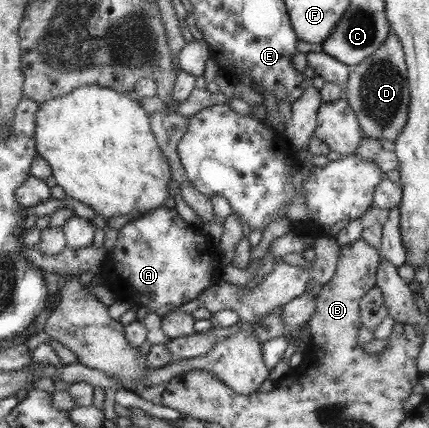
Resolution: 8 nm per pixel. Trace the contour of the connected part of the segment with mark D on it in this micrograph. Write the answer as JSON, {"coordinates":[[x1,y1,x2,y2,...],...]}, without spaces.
{"coordinates":[[392,31,388,34,388,39,372,56,350,67,346,88,339,98,351,106,353,114,359,119,360,130,367,137,395,141,408,123,410,96,404,51,396,35]]}

